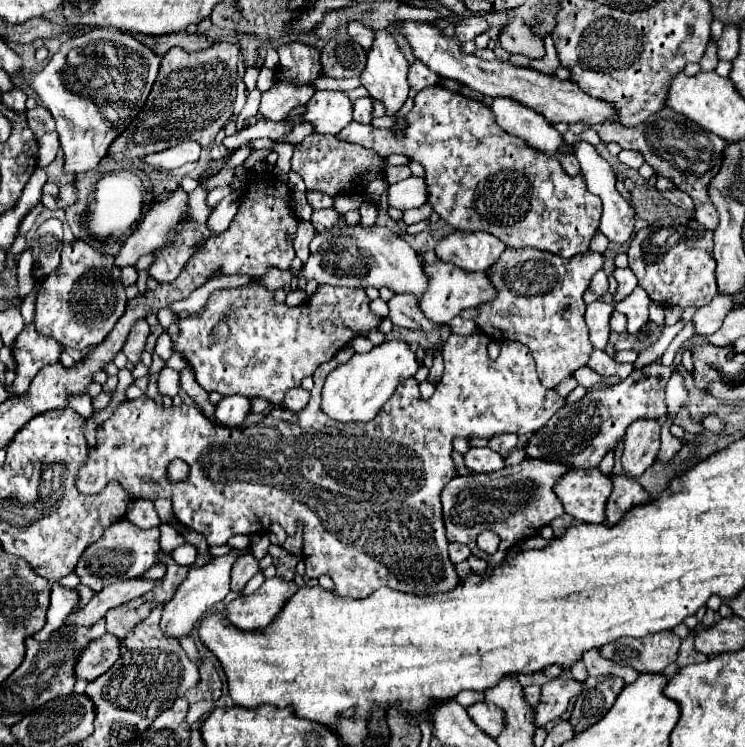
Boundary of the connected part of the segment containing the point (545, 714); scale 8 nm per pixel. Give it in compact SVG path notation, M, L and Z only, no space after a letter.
M555 677L541 689L541 703L535 707L535 725L545 727L549 721L559 719L573 697L581 695L585 683L567 677Z

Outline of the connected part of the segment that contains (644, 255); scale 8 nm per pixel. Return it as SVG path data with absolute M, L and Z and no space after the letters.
M681 215L667 219L663 225L657 223L639 229L627 255L629 267L639 279L639 285L663 307L703 307L717 295L717 281L713 275L713 233L695 223L695 219Z

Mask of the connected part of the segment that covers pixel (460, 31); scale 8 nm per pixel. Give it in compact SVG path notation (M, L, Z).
M471 15L471 17L463 17L461 23L455 23L455 39L459 43L463 41L473 41L479 33L487 31L489 23L485 17L481 15Z

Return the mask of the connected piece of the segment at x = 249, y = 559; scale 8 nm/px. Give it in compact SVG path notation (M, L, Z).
M249 551L245 555L239 555L237 561L233 563L231 569L231 591L241 593L243 587L247 585L247 581L259 571L259 561L255 559L255 555Z

